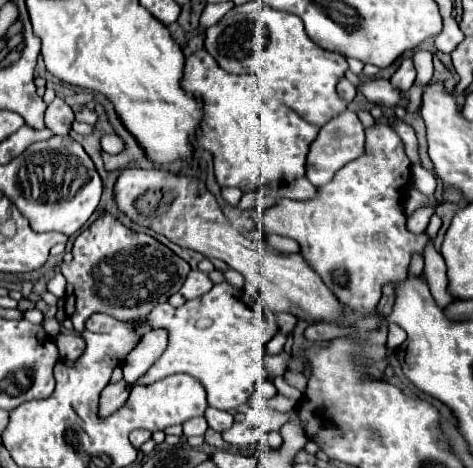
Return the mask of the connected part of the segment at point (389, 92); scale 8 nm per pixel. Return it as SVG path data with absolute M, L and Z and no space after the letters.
M381 78L361 84L359 90L363 92L363 96L369 102L379 104L379 106L397 106L405 98L405 94L401 94L401 90L393 88L389 80L381 80Z

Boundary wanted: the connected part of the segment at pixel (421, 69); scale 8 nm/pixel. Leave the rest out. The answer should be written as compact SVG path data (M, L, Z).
M415 52L413 54L413 62L415 62L415 70L417 70L417 84L425 86L429 82L429 78L433 76L433 54L431 52Z

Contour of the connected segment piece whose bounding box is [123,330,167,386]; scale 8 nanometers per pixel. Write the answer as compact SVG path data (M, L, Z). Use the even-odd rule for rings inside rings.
M153 330L141 338L141 342L129 352L129 356L123 362L123 374L125 380L135 386L137 378L141 378L149 366L163 354L167 348L167 332L165 330Z

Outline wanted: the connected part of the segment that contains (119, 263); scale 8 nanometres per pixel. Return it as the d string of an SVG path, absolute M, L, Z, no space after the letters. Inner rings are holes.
M101 214L97 222L77 236L73 260L59 262L59 268L67 280L65 314L77 332L85 330L87 318L95 312L109 314L117 320L147 316L157 304L167 302L169 296L179 292L189 274L189 264L175 252L149 234L135 234L121 226L111 214Z

